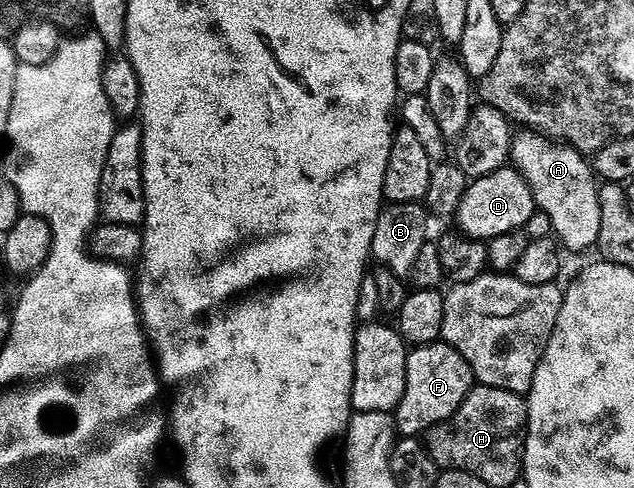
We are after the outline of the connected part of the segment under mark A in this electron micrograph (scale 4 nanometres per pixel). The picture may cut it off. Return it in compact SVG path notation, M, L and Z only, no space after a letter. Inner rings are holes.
M521 128L512 135L509 158L527 180L533 193L534 207L551 220L558 243L566 251L596 247L599 236L599 182L586 155L539 130Z

